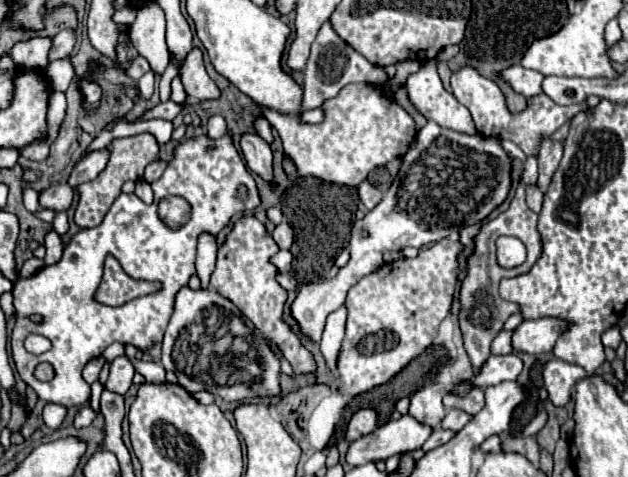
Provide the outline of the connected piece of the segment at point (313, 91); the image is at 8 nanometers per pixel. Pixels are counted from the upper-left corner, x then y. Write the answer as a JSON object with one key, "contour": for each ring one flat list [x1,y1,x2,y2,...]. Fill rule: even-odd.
{"contour":[[324,23,318,31,316,41,312,43,312,53,304,69,304,99,302,109,316,109,322,105,322,101,328,101,330,97,336,97,342,87,350,83,374,83,380,85,388,81,382,67,376,67,368,63,360,53,356,53,352,47,348,47,330,27,330,23]]}

